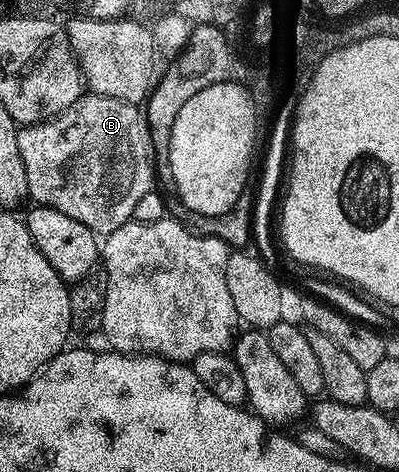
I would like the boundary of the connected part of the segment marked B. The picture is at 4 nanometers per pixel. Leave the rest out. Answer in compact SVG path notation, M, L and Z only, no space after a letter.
M84 94L68 110L43 124L19 127L18 145L28 174L29 199L35 205L60 210L76 222L84 222L95 234L105 234L134 219L136 202L155 187L155 160L148 134L146 113L137 104L120 102L114 96Z

